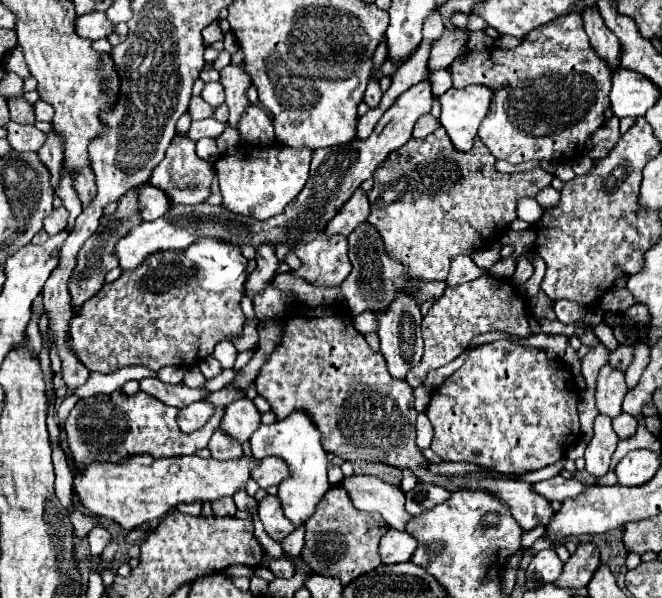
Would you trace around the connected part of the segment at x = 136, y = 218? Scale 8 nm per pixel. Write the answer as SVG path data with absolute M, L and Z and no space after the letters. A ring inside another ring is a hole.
M132 187L128 193L124 193L124 197L120 197L118 201L118 211L114 215L110 215L108 219L100 221L100 227L96 229L96 233L82 245L78 259L76 259L76 269L72 271L72 277L68 281L68 291L70 291L70 303L72 303L72 313L76 315L80 311L80 305L84 305L84 301L88 301L90 297L94 297L102 287L104 287L104 277L110 269L118 267L116 257L114 257L114 245L120 237L124 237L132 227L142 223L140 217L140 201L136 197L136 189L140 187Z

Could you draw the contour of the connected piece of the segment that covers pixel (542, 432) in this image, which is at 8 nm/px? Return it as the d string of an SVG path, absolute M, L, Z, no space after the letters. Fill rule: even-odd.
M494 341L476 347L466 363L432 391L426 415L434 427L430 449L444 461L466 461L498 473L528 473L560 461L580 437L578 387L562 359L548 359L544 349Z

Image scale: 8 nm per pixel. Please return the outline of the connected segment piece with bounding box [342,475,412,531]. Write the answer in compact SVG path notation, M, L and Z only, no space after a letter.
M352 475L342 479L342 487L352 497L352 503L362 511L378 511L384 521L398 531L406 531L412 515L404 507L404 493L370 475Z

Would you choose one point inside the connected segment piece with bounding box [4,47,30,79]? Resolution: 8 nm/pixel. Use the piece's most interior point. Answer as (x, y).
(15, 62)

